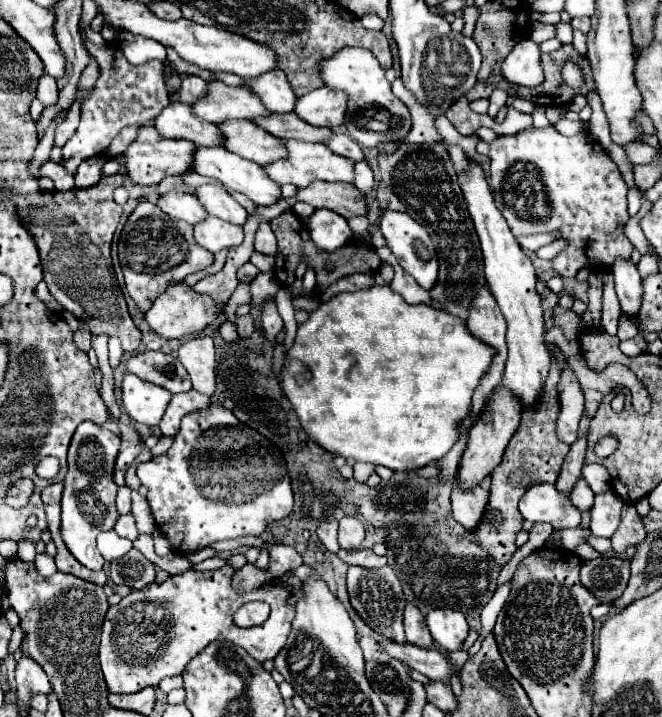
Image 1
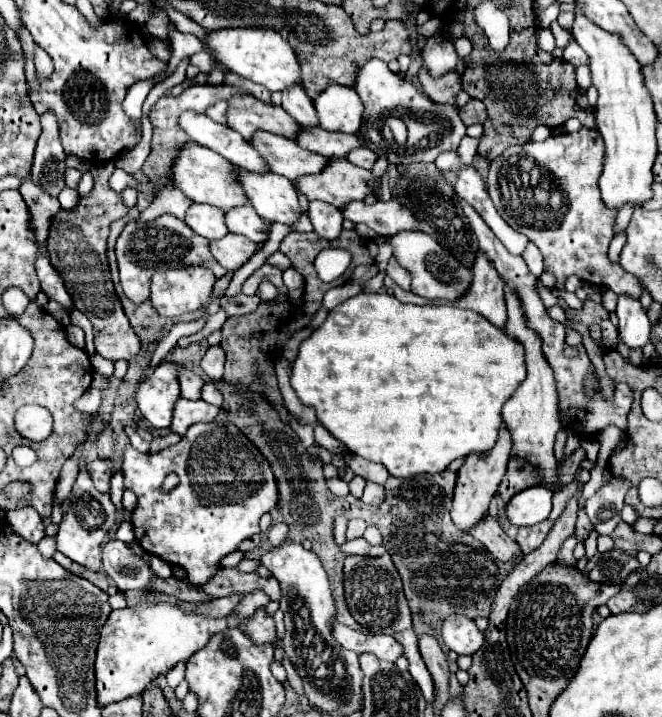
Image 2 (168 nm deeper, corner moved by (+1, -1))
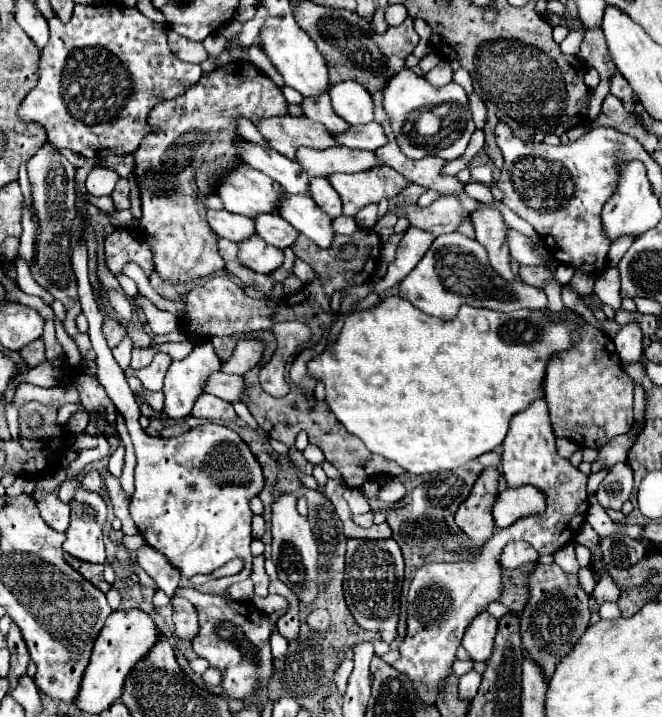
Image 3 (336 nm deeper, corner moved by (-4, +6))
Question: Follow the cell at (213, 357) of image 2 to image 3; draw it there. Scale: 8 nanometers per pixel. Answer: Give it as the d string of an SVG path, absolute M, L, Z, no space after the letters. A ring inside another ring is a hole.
M257 340L239 342L231 360L221 364L221 372L245 374L249 368L253 368L261 360L261 354L263 354L263 344L261 342L257 342Z

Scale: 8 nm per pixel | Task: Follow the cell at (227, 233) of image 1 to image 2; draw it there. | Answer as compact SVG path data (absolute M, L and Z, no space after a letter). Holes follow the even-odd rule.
M234 233L212 241L210 249L216 261L228 271L238 271L256 253L256 245L252 241L246 241L246 237L238 237Z

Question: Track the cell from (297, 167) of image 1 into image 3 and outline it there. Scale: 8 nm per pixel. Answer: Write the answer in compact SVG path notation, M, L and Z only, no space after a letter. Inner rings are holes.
M377 166L375 170L363 170L359 174L331 174L327 180L341 196L345 216L355 216L365 204L393 198L409 184L389 166Z

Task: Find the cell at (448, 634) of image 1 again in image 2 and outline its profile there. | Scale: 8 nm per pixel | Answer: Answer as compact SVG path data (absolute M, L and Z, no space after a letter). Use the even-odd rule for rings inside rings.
M450 615L444 621L442 637L446 647L458 655L474 655L484 645L484 631L464 615Z

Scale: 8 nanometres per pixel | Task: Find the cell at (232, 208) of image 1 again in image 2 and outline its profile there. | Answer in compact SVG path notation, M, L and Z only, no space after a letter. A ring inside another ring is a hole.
M244 205L244 209L230 209L230 213L226 213L226 225L232 233L244 235L254 243L266 243L268 239L268 225L252 205Z

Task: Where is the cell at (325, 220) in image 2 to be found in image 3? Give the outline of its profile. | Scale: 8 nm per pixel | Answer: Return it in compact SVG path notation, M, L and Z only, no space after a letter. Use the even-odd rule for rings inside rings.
M313 178L311 184L309 184L309 190L311 190L311 196L313 200L317 202L317 206L329 214L329 218L339 218L343 214L343 208L341 208L341 198L339 194L331 188L331 184L327 182L327 178Z

